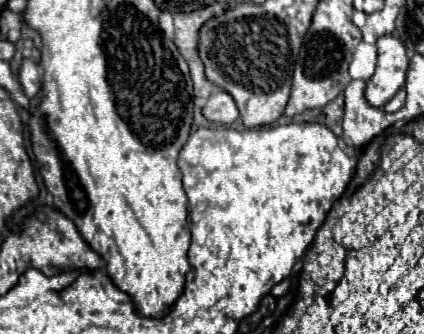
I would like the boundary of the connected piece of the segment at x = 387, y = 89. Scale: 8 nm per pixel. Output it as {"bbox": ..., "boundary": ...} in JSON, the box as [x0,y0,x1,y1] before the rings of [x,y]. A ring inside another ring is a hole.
{"bbox":[364,36,408,108],"boundary":[[[382,36],[376,42],[378,64],[374,76],[366,82],[364,98],[370,106],[382,108],[404,86],[408,56],[404,44],[396,36]]]}

